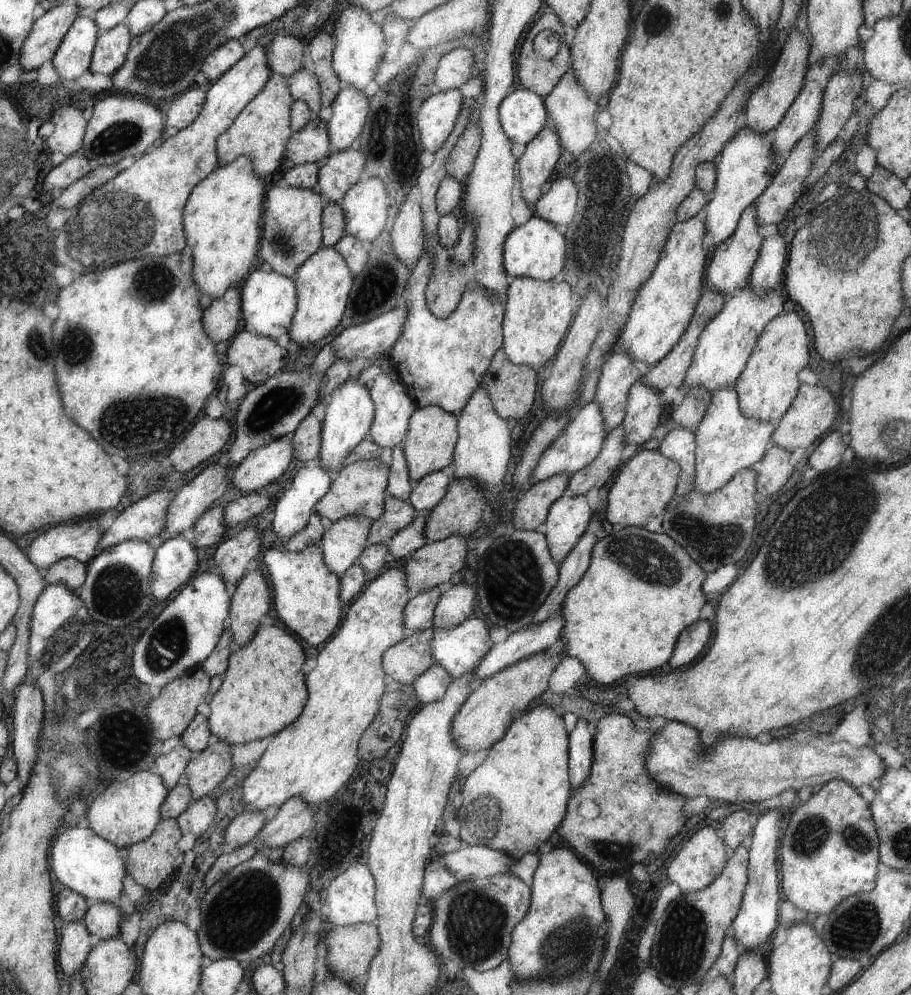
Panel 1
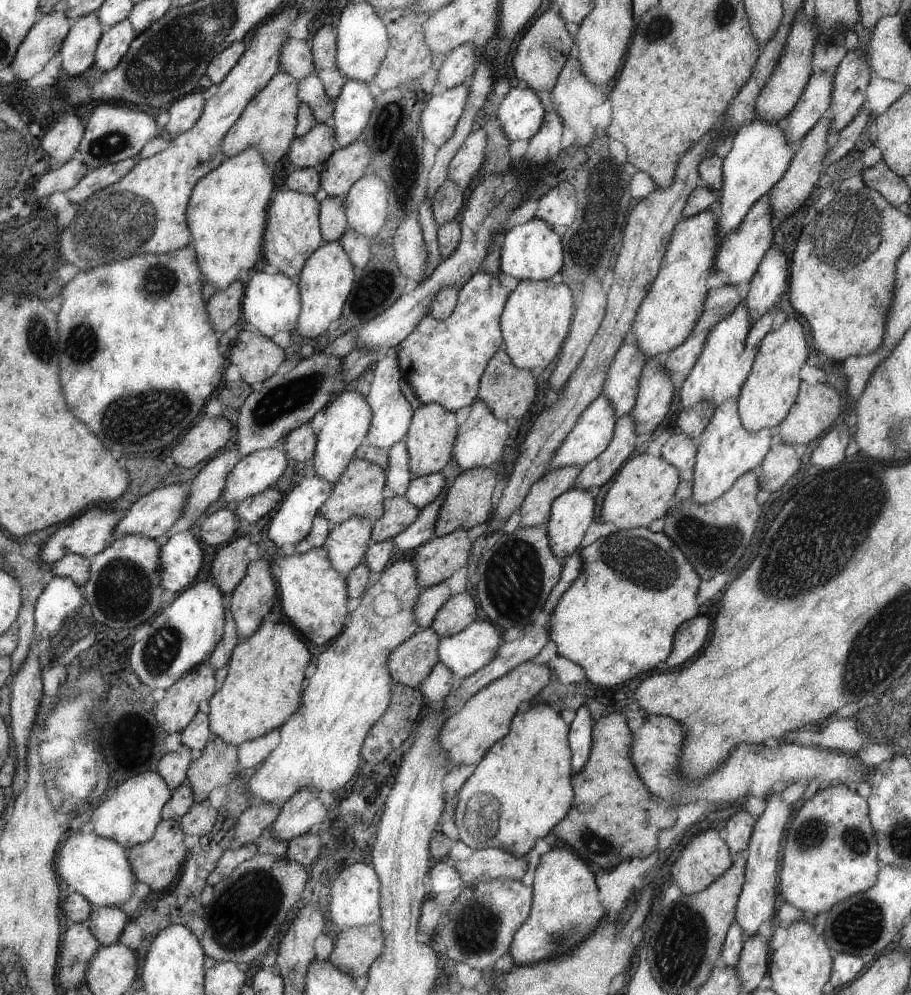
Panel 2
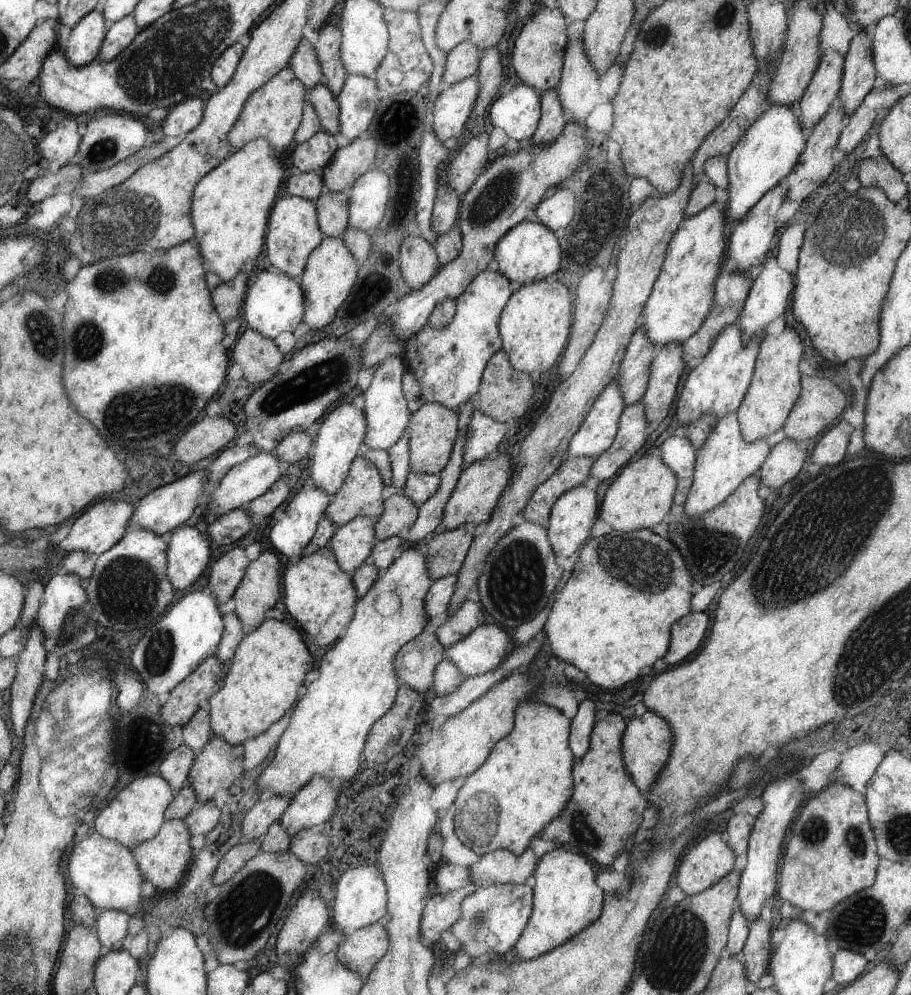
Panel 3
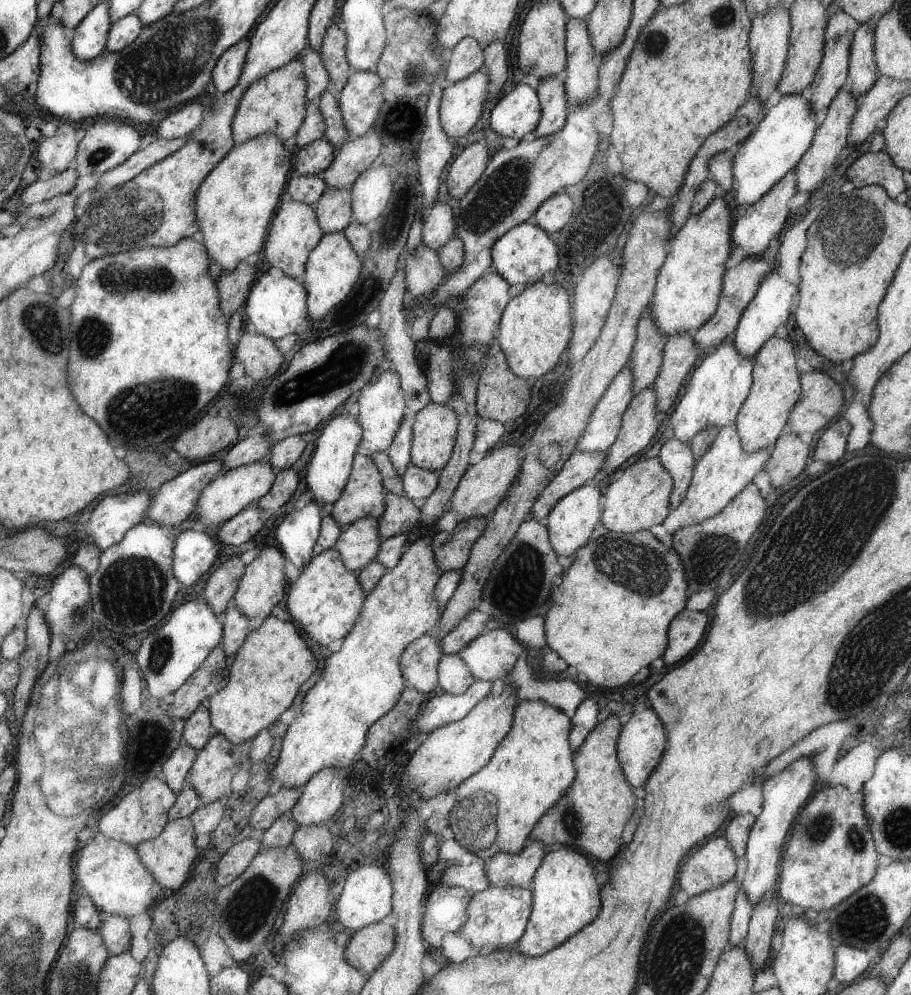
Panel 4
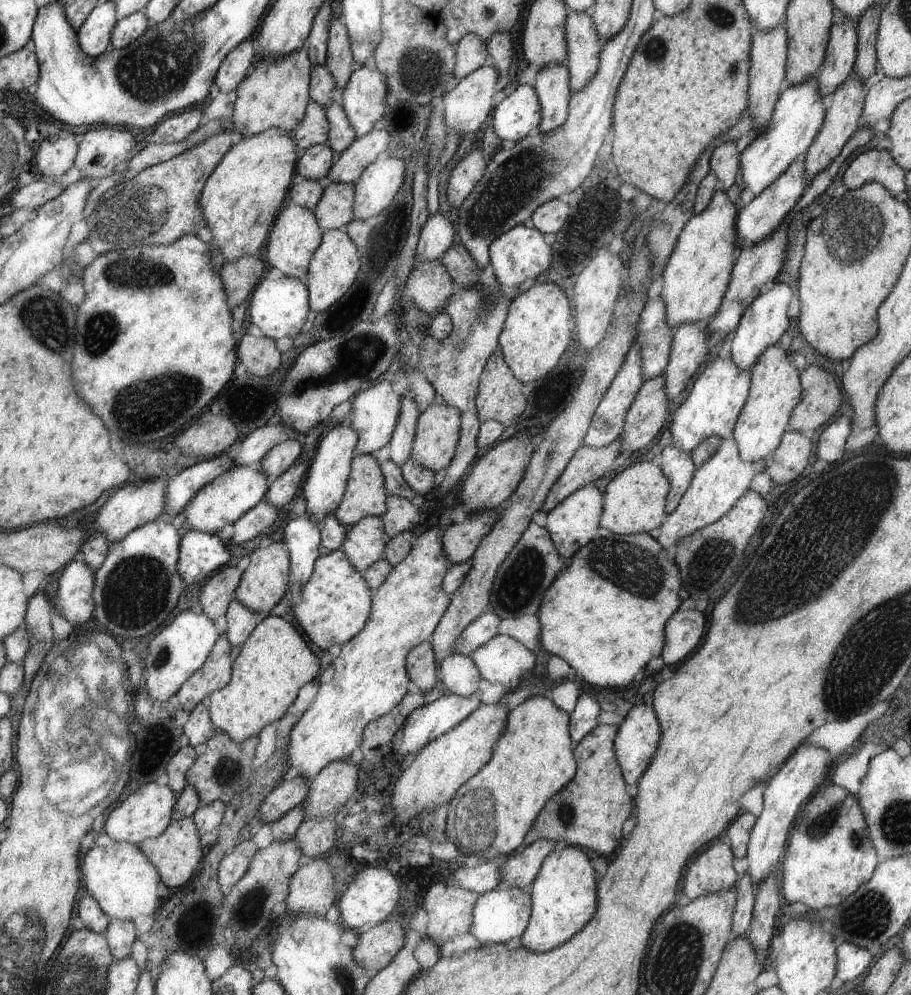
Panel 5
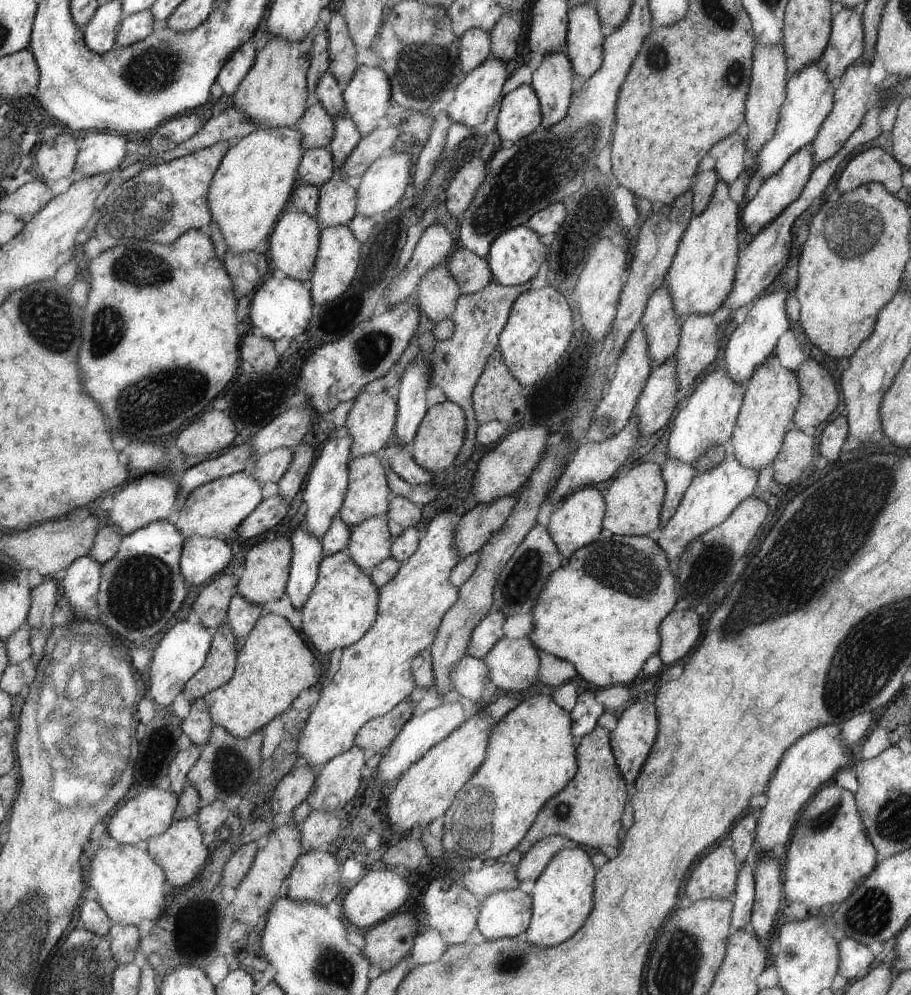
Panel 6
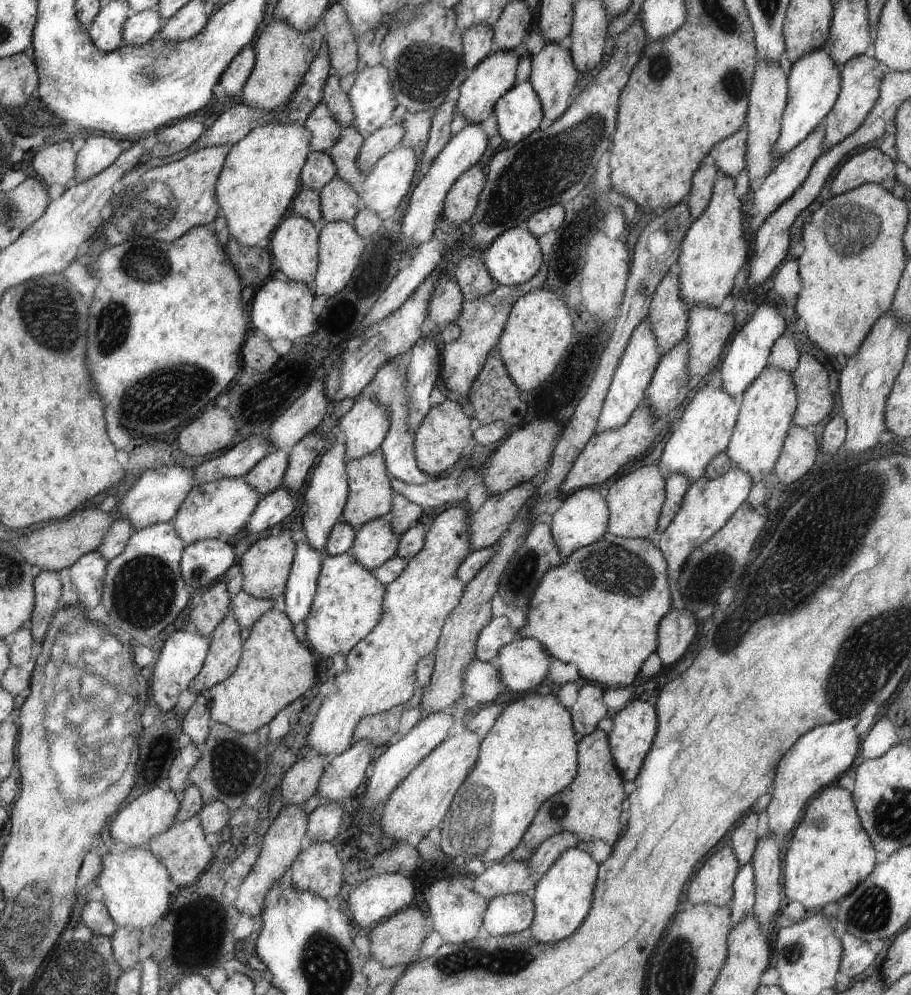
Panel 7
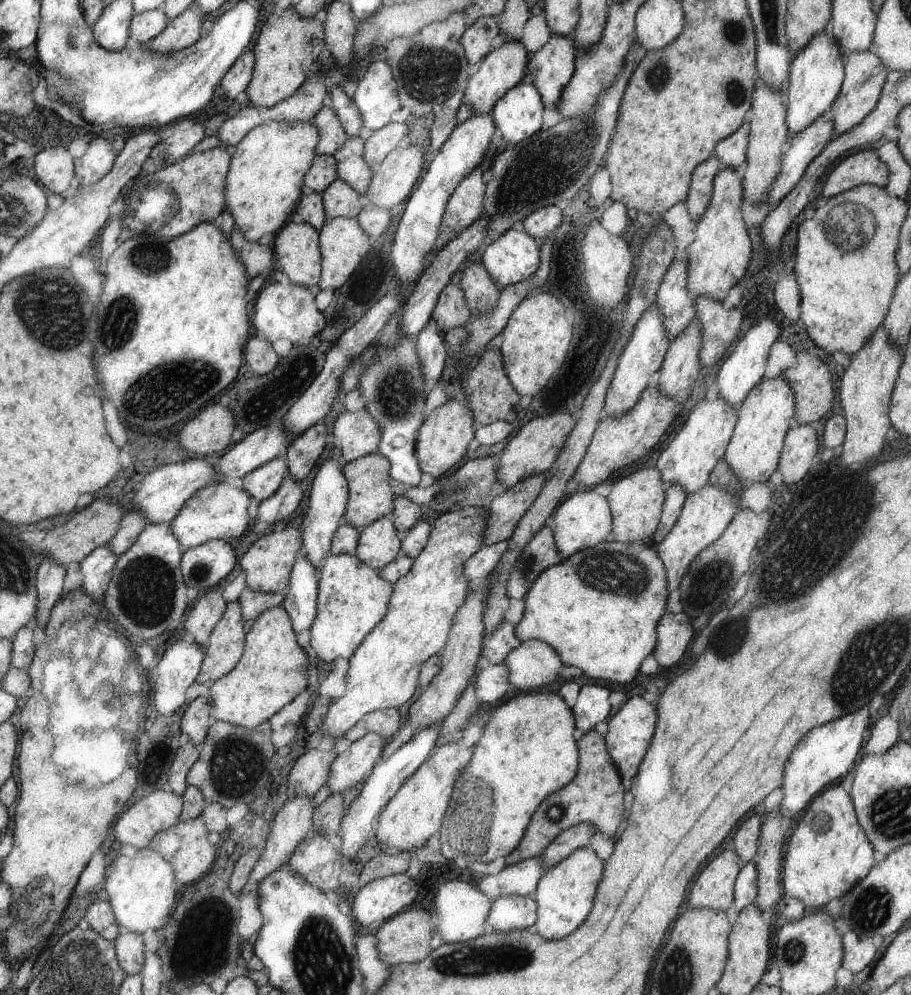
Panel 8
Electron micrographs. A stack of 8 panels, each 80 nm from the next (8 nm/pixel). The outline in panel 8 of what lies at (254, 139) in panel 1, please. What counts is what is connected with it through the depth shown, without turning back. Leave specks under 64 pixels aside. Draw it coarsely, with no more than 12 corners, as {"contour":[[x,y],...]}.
{"contour":[[271,15],[252,51],[255,107],[298,92],[320,58],[317,16]]}

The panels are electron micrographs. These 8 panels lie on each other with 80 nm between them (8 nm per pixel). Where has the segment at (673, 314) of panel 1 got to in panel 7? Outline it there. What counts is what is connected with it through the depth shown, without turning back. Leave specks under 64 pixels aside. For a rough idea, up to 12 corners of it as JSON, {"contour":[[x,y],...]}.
{"contour":[[702,164],[675,268],[687,304],[716,307],[748,262],[734,177]]}

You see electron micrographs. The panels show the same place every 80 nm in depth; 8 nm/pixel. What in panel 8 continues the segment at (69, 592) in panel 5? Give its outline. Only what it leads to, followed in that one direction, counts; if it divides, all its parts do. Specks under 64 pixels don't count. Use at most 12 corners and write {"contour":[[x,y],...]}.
{"contour":[[110,545],[83,561],[81,589],[102,604],[119,556]]}

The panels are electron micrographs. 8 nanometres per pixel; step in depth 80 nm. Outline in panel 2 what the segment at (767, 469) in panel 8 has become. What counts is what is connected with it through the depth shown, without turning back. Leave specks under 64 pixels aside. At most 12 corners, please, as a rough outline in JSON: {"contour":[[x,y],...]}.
{"contour":[[786,319],[763,338],[737,400],[749,431],[794,408],[808,358]]}

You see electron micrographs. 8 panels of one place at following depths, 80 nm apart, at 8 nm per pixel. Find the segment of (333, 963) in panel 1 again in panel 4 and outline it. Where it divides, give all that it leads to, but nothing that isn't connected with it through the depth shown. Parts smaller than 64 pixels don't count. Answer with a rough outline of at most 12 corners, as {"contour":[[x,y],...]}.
{"contour":[[383,922],[352,933],[347,961],[367,979],[395,950]]}

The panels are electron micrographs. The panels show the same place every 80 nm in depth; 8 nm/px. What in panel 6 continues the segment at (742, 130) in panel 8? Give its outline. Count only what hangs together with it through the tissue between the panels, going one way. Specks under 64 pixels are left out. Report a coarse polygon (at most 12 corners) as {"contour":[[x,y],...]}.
{"contour":[[736,132],[718,142],[700,170],[714,169],[731,185],[748,170],[746,137]]}

